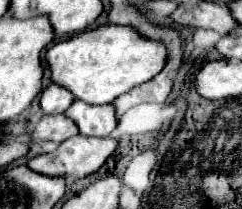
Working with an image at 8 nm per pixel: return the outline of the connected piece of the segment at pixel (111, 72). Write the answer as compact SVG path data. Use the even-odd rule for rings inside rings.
M105 23L95 29L81 31L67 41L55 43L47 51L51 81L69 89L75 99L89 101L91 105L113 103L119 95L151 81L165 69L167 59L169 51L163 41L141 35L133 25L117 23Z

